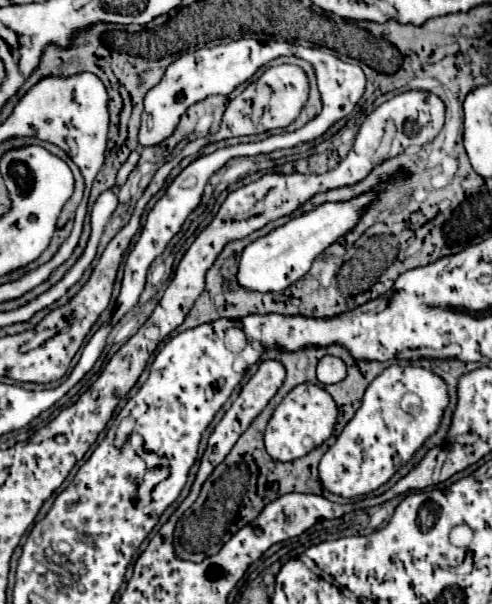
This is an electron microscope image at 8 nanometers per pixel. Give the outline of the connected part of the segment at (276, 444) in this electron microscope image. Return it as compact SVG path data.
M300 384L288 392L288 396L274 410L268 428L264 432L264 442L268 454L278 462L292 462L306 456L310 450L324 444L334 430L338 408L324 388L314 384Z

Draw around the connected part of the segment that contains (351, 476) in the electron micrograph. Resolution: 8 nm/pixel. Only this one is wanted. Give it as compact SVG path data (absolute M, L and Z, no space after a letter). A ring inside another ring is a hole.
M388 366L368 386L360 410L342 430L336 444L322 456L318 470L324 488L344 498L356 498L386 484L404 464L408 464L422 444L438 432L448 404L450 396L446 380L436 372L422 366ZM408 392L418 394L422 400L422 408L416 416L400 406L402 396Z

